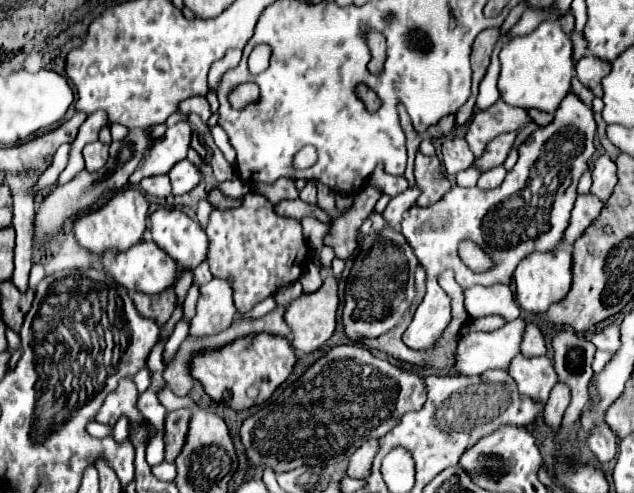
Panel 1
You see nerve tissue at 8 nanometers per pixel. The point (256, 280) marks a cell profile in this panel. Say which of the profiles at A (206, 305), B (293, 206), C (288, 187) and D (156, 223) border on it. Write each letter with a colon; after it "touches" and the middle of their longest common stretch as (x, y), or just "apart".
A: touches (232, 290)
B: touches (283, 216)
C: touches (263, 196)
D: touches (208, 243)

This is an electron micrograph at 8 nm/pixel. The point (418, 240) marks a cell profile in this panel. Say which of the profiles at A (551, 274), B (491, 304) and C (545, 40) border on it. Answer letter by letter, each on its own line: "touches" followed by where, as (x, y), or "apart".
A: touches (533, 252)
B: touches (487, 286)
C: touches (561, 101)

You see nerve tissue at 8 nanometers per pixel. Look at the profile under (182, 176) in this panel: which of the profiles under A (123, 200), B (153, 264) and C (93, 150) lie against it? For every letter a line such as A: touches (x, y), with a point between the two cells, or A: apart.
A: apart
B: apart
C: apart

